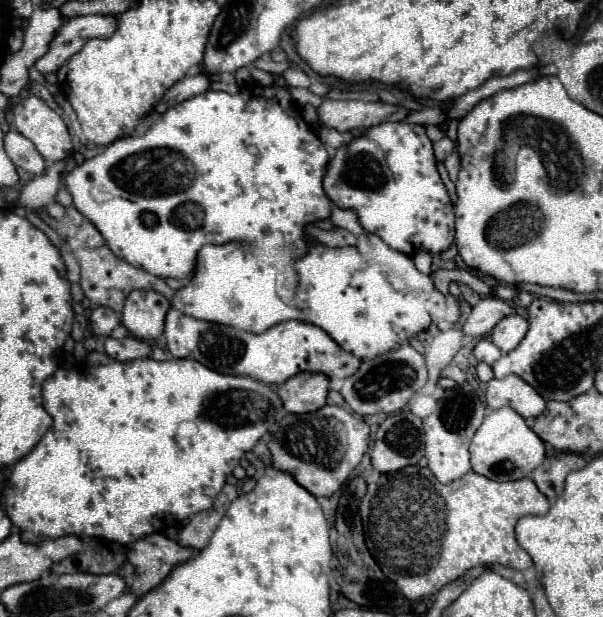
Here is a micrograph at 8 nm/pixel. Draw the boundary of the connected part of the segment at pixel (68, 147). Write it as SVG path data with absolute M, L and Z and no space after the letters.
M28 95L16 101L14 125L48 161L60 161L72 151L72 139L66 123L36 95Z

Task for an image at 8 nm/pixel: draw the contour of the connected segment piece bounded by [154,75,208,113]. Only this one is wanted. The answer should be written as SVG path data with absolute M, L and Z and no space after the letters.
M194 75L194 77L186 77L184 81L172 85L164 97L154 105L154 113L162 113L166 111L166 101L174 101L174 103L180 103L192 95L198 95L198 93L204 93L208 89L208 79L204 75Z

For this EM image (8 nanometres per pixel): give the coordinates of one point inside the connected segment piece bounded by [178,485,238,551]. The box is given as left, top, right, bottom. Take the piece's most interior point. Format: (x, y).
(197, 533)

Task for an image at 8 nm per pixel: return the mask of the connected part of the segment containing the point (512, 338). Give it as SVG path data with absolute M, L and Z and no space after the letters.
M518 313L508 315L492 329L492 341L502 353L508 353L524 339L526 331L528 331L528 321L522 315Z

